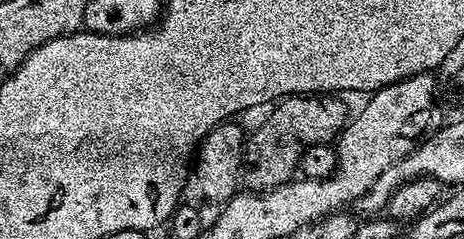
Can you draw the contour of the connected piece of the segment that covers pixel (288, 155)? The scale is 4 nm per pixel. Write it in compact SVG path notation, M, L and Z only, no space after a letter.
M299 94L284 96L277 101L269 109L270 117L254 133L246 136L246 147L242 153L244 167L240 173L241 183L249 191L267 192L269 188L295 179L306 148L337 141L344 127L342 115L346 112L346 104L342 100L345 99L334 94Z

